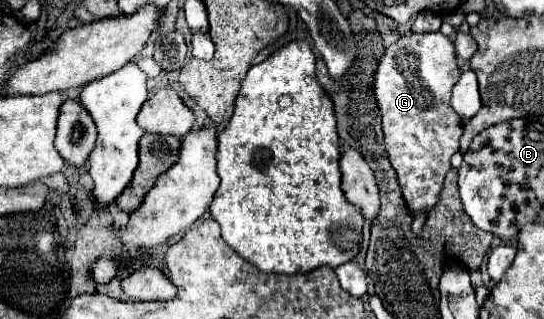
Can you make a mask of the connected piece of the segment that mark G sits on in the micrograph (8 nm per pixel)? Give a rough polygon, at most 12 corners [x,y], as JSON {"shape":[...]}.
{"shape":[[440,31],[384,51],[372,91],[412,217],[440,201],[464,121]]}

